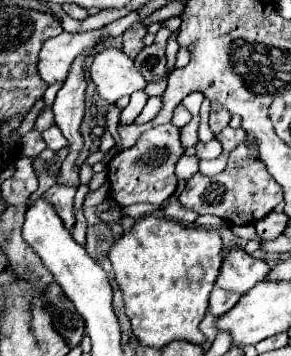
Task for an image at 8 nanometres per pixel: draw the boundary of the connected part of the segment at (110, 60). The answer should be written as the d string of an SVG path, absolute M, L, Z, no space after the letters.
M114 47L96 53L90 77L96 83L96 95L110 103L146 87L146 79L134 67L134 61L124 51Z

